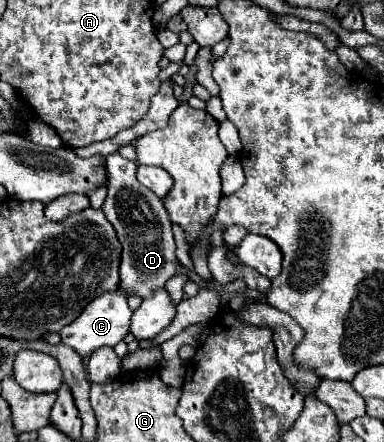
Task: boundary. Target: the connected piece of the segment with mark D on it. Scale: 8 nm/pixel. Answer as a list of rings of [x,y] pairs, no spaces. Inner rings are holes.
[[[108,155],[106,157],[106,199],[102,205],[102,211],[106,215],[106,219],[112,223],[116,237],[122,245],[122,255],[120,255],[120,283],[118,283],[118,291],[124,293],[124,297],[136,295],[140,299],[148,299],[154,295],[156,289],[162,289],[164,283],[174,277],[174,275],[186,275],[186,267],[180,265],[180,261],[176,259],[176,241],[172,235],[172,223],[166,215],[166,209],[162,205],[162,201],[152,193],[146,191],[146,187],[142,187],[136,179],[136,163],[128,161],[124,157],[116,155]]]

